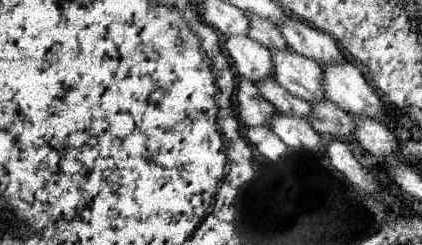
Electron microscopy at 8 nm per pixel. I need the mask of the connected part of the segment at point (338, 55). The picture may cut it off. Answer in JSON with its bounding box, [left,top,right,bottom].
[279,17,345,65]

